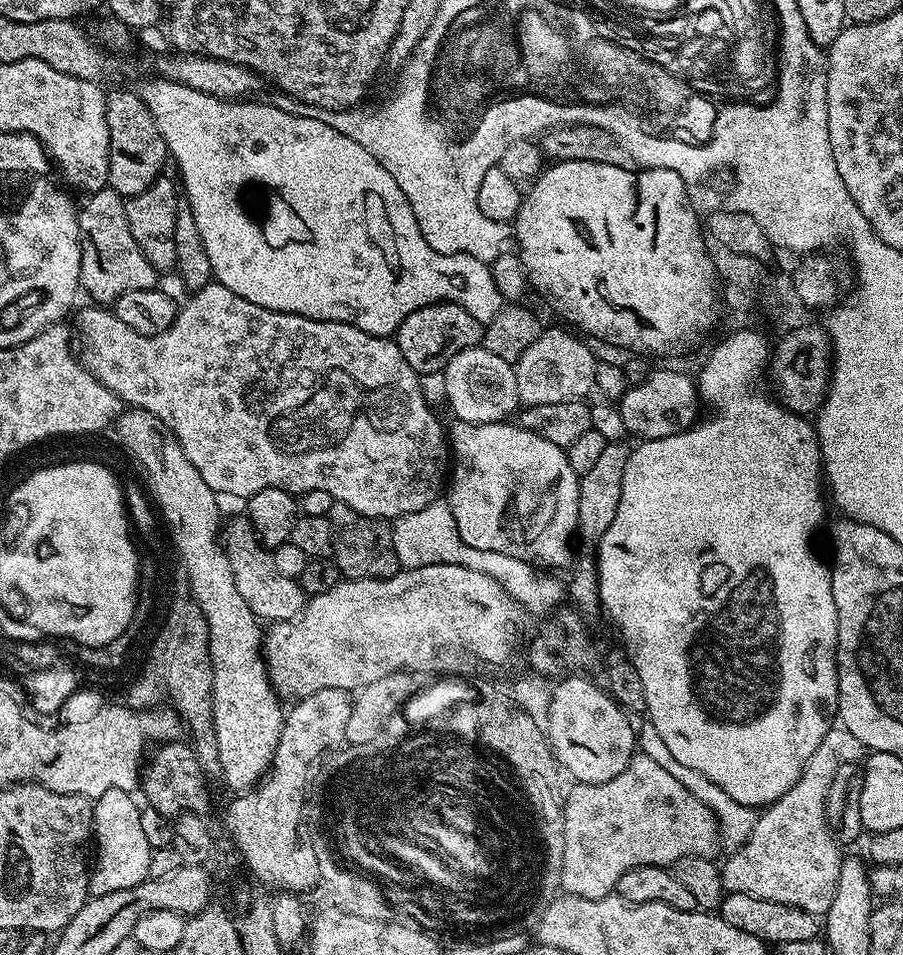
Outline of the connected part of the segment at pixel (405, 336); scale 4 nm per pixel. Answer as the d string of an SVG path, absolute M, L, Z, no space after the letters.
M431 304L414 310L407 316L394 333L398 350L402 350L402 358L410 362L417 374L424 372L443 373L444 368L454 358L454 354L462 354L462 350L481 347L484 338L484 325L474 318L462 306L457 304Z

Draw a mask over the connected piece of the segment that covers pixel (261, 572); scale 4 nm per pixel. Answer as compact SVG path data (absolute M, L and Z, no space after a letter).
M240 514L229 524L227 521L223 525L222 543L226 558L230 562L230 570L234 570L234 586L238 586L238 594L242 594L246 606L250 606L257 618L264 622L275 622L295 620L300 615L306 603L304 591L300 589L297 581L282 578L282 574L278 574L278 566L274 566L271 551L256 537L254 526L247 515Z

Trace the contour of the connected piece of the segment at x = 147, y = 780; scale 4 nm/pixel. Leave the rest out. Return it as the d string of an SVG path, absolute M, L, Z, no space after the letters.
M164 742L156 750L157 752L153 756L151 753L147 757L146 763L142 768L142 792L144 788L144 796L148 799L145 800L147 807L158 810L158 814L169 818L178 817L184 812L207 813L207 808L212 804L212 792L208 789L210 780L209 777L205 776L191 746L184 742Z

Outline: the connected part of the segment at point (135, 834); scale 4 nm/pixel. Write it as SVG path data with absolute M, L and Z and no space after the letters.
M117 788L106 790L106 794L95 797L92 806L92 830L94 833L94 863L88 877L88 890L92 896L134 886L149 879L150 854L153 848L146 842L140 817L141 805L130 792Z

